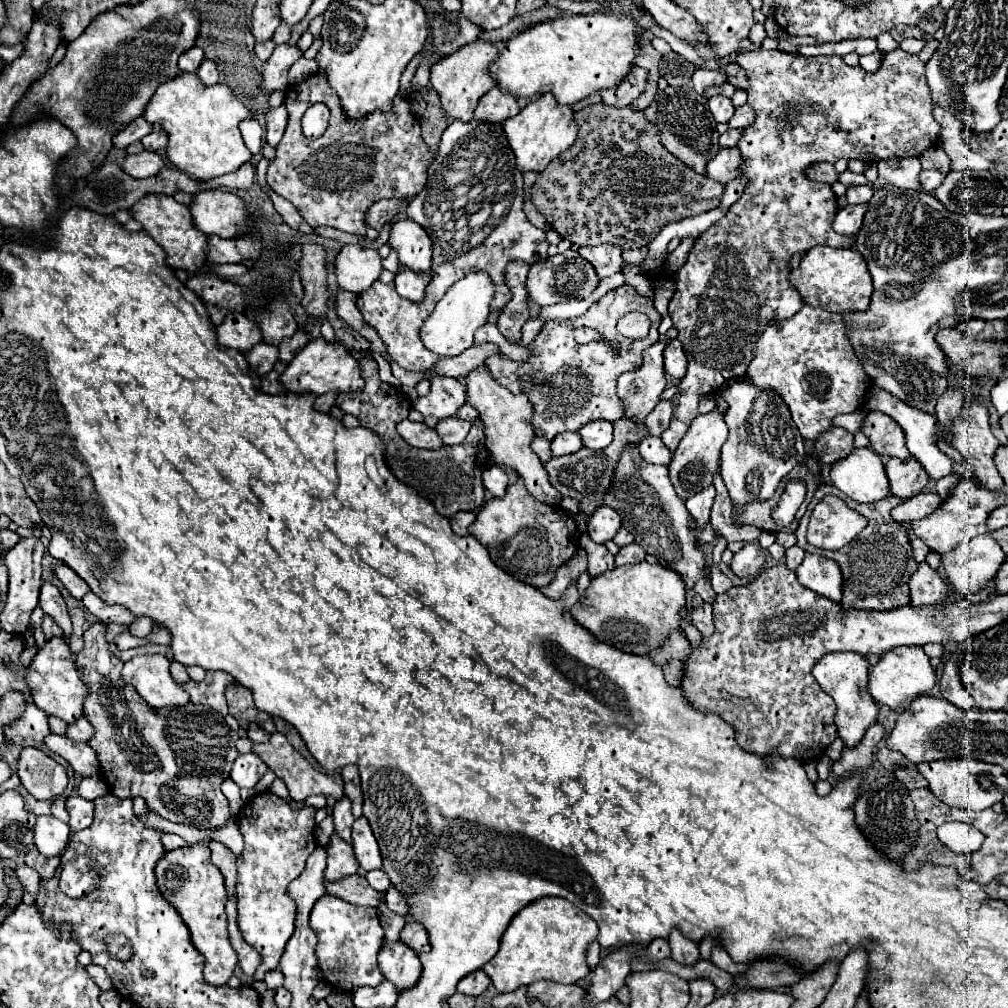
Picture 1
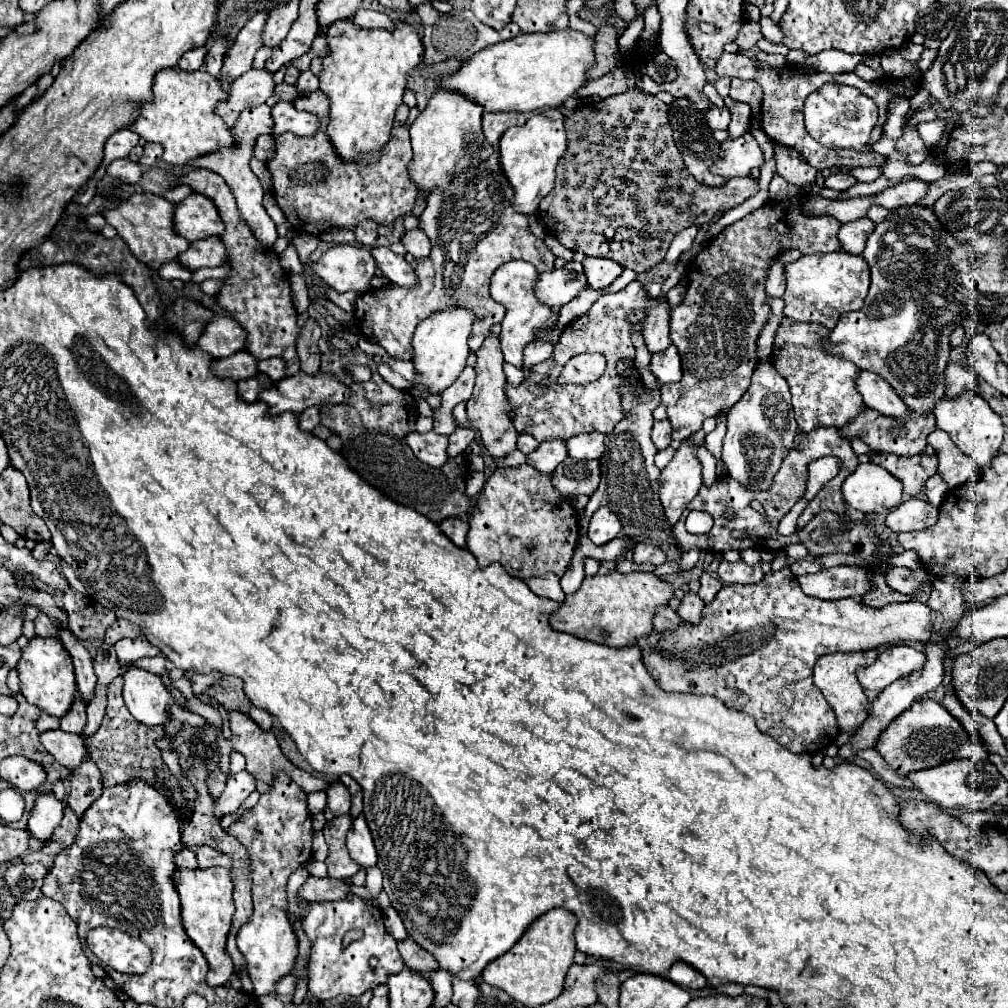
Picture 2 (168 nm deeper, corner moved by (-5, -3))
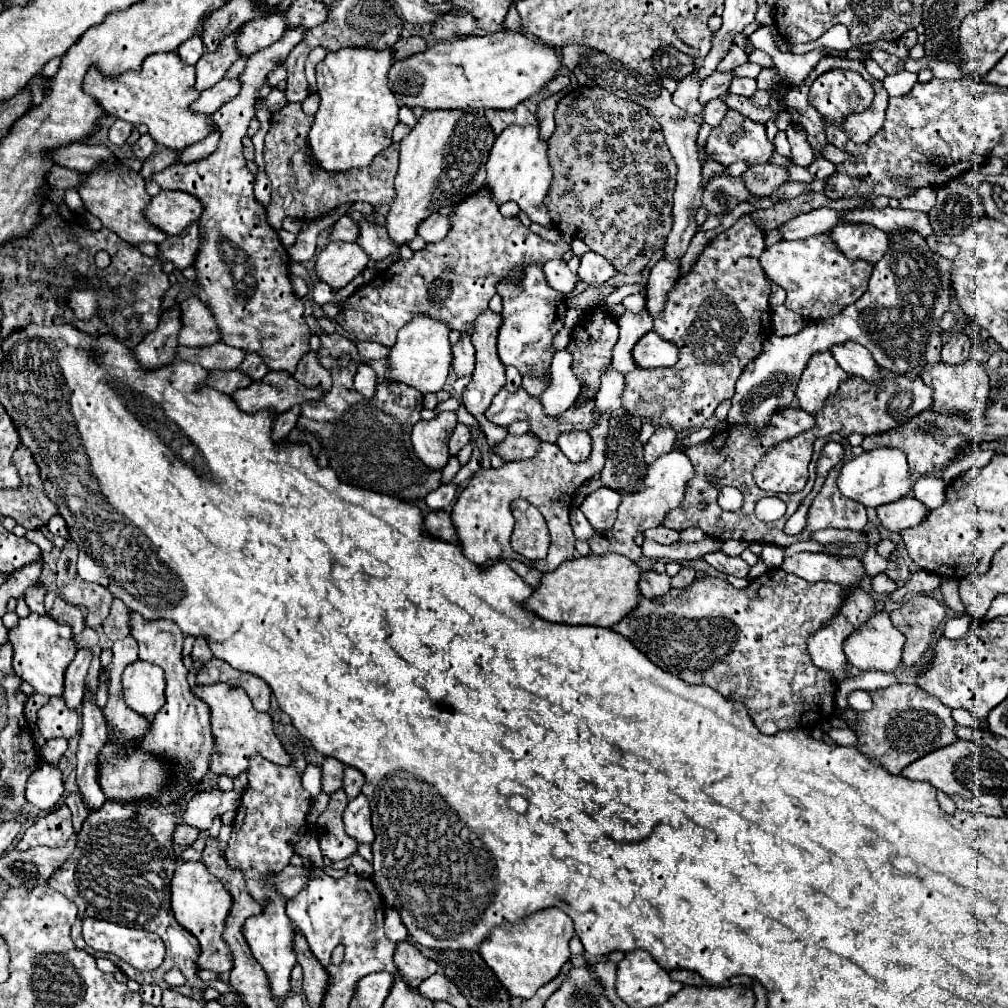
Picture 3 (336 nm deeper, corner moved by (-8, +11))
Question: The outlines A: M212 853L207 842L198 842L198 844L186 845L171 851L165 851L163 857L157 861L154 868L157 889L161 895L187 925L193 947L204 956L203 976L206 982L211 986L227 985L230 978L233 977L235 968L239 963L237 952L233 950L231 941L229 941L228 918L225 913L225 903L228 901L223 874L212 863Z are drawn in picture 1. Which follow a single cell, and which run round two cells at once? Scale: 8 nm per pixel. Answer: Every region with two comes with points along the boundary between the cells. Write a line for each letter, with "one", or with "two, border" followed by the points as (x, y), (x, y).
A: one

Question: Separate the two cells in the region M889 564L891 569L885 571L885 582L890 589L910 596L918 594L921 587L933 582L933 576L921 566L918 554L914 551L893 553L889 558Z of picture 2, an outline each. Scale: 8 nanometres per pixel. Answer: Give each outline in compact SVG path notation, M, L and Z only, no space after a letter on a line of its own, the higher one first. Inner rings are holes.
M911 550L893 553L889 558L889 564L894 567L902 567L914 571L918 570L921 566L918 554Z
M891 566L891 569L885 571L885 582L890 589L910 596L918 594L921 587L931 584L933 576L930 576L922 566L916 571Z

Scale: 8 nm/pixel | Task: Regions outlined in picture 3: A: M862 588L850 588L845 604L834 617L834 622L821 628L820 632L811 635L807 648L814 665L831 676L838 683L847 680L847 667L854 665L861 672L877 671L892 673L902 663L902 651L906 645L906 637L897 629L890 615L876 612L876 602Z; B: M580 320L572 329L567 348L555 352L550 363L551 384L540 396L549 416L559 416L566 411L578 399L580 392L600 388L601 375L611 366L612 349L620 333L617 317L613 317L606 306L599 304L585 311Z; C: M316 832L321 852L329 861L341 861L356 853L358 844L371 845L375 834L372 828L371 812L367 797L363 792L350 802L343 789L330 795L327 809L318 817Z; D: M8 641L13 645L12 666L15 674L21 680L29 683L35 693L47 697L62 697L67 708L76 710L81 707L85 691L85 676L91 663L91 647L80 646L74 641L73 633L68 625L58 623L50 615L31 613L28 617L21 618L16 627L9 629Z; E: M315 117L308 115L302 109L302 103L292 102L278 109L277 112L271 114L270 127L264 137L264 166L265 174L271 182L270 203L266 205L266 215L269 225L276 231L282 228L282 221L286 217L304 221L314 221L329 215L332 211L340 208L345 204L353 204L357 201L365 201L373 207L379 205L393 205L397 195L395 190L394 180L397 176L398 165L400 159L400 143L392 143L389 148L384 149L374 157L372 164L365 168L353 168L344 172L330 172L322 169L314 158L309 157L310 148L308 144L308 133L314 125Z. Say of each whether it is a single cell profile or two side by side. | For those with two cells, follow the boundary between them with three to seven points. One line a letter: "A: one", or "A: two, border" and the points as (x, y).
A: two, border (877, 613), (864, 625), (861, 625), (843, 643), (844, 654), (850, 663)
B: two, border (566, 348), (571, 358), (570, 369), (580, 382), (581, 391)
C: two, border (349, 802), (342, 812), (343, 827), (358, 843)
D: two, border (79, 645), (72, 661), (64, 670), (62, 696)
E: one

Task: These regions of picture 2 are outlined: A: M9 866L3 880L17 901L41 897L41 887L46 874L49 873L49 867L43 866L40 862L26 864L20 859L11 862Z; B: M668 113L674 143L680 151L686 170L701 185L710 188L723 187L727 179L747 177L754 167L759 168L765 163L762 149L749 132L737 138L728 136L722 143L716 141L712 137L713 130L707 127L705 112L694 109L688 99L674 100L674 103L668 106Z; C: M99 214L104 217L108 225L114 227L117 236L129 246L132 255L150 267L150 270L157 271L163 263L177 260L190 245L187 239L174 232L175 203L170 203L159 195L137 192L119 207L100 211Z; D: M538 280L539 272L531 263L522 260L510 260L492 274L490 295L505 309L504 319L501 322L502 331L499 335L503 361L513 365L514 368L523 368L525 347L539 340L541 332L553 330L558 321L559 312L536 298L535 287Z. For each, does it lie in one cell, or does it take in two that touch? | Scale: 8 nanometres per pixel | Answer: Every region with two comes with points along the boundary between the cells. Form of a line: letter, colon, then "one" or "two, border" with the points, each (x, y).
A: one
B: two, border (720, 143), (717, 158), (710, 165), (709, 170), (714, 174), (727, 178)
C: one
D: one

